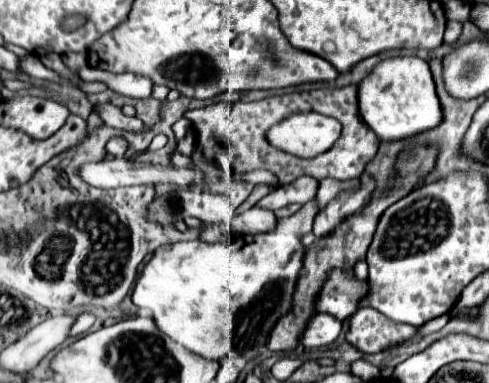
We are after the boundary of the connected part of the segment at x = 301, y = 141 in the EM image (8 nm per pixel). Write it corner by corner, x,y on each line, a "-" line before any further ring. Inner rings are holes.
299,112
271,126
265,138
271,146
293,156
313,158
330,149
341,134
341,124
319,112

